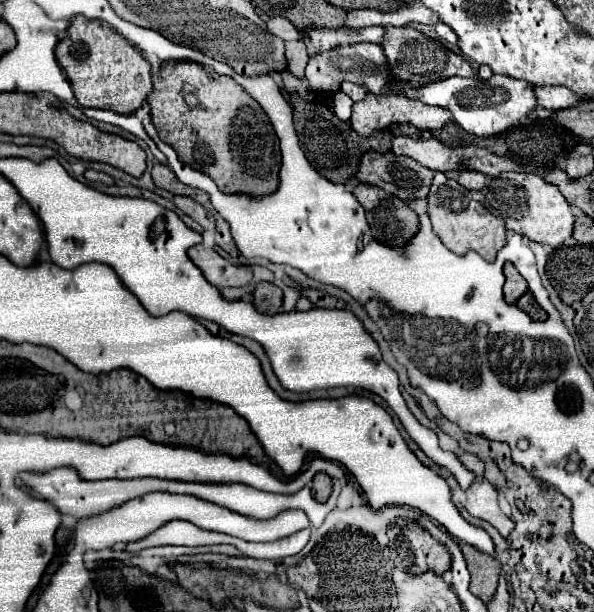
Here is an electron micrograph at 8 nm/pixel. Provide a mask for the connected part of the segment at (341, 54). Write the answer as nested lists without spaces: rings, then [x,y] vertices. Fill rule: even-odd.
[[[357,43],[351,47],[335,47],[325,53],[311,55],[307,63],[307,81],[315,91],[329,91],[331,87],[337,87],[343,81],[351,81],[351,83],[365,85],[373,93],[381,93],[381,89],[385,87],[385,81],[389,81],[389,69],[387,69],[381,45]]]

